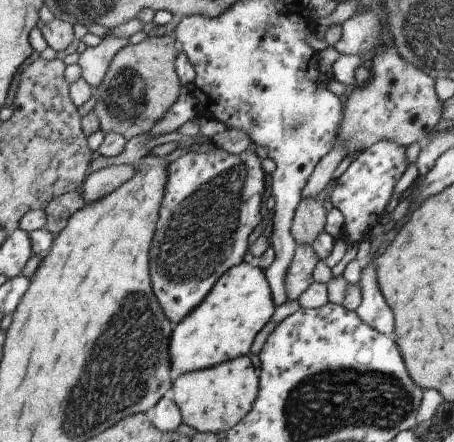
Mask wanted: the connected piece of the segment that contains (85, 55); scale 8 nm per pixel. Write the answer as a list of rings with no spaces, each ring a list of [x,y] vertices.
[[[104,35],[97,46],[87,47],[79,54],[77,65],[81,70],[81,78],[89,87],[95,89],[101,84],[113,56],[126,45],[128,40],[125,38]]]

